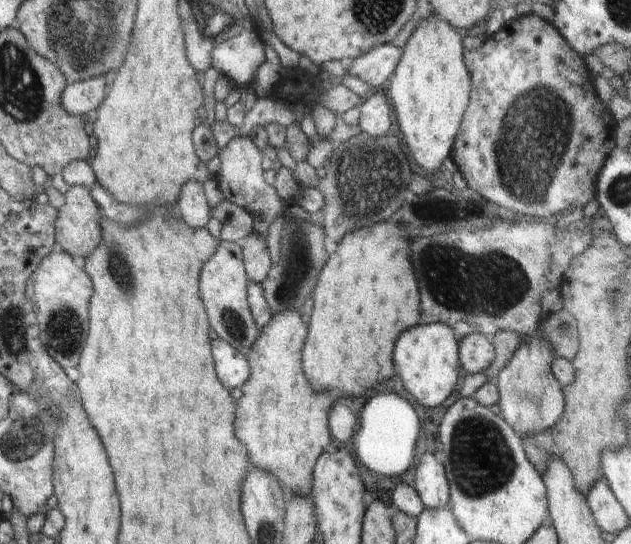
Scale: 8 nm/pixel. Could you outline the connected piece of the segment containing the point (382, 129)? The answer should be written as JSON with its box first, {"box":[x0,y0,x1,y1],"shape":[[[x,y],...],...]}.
{"box":[360,94,391,137],"shape":[[[369,94],[360,104],[360,126],[363,133],[379,137],[390,132],[391,108],[386,94]]]}

